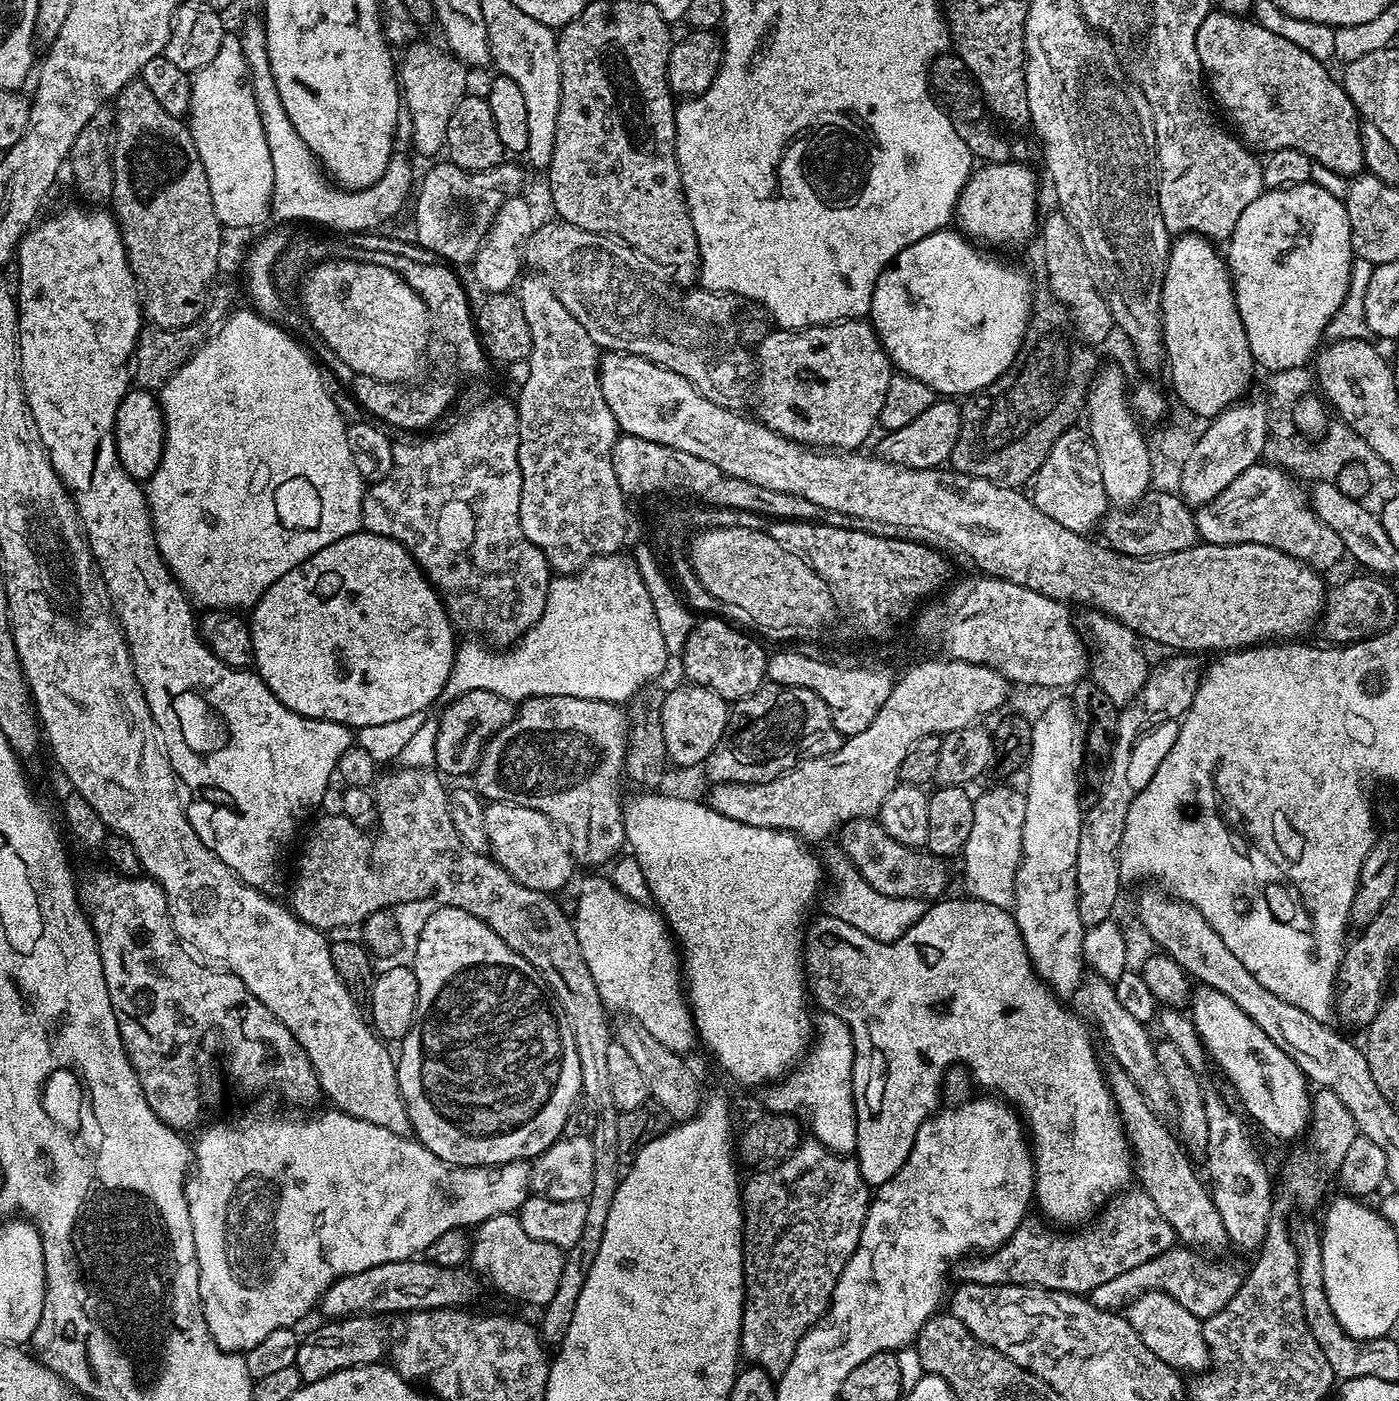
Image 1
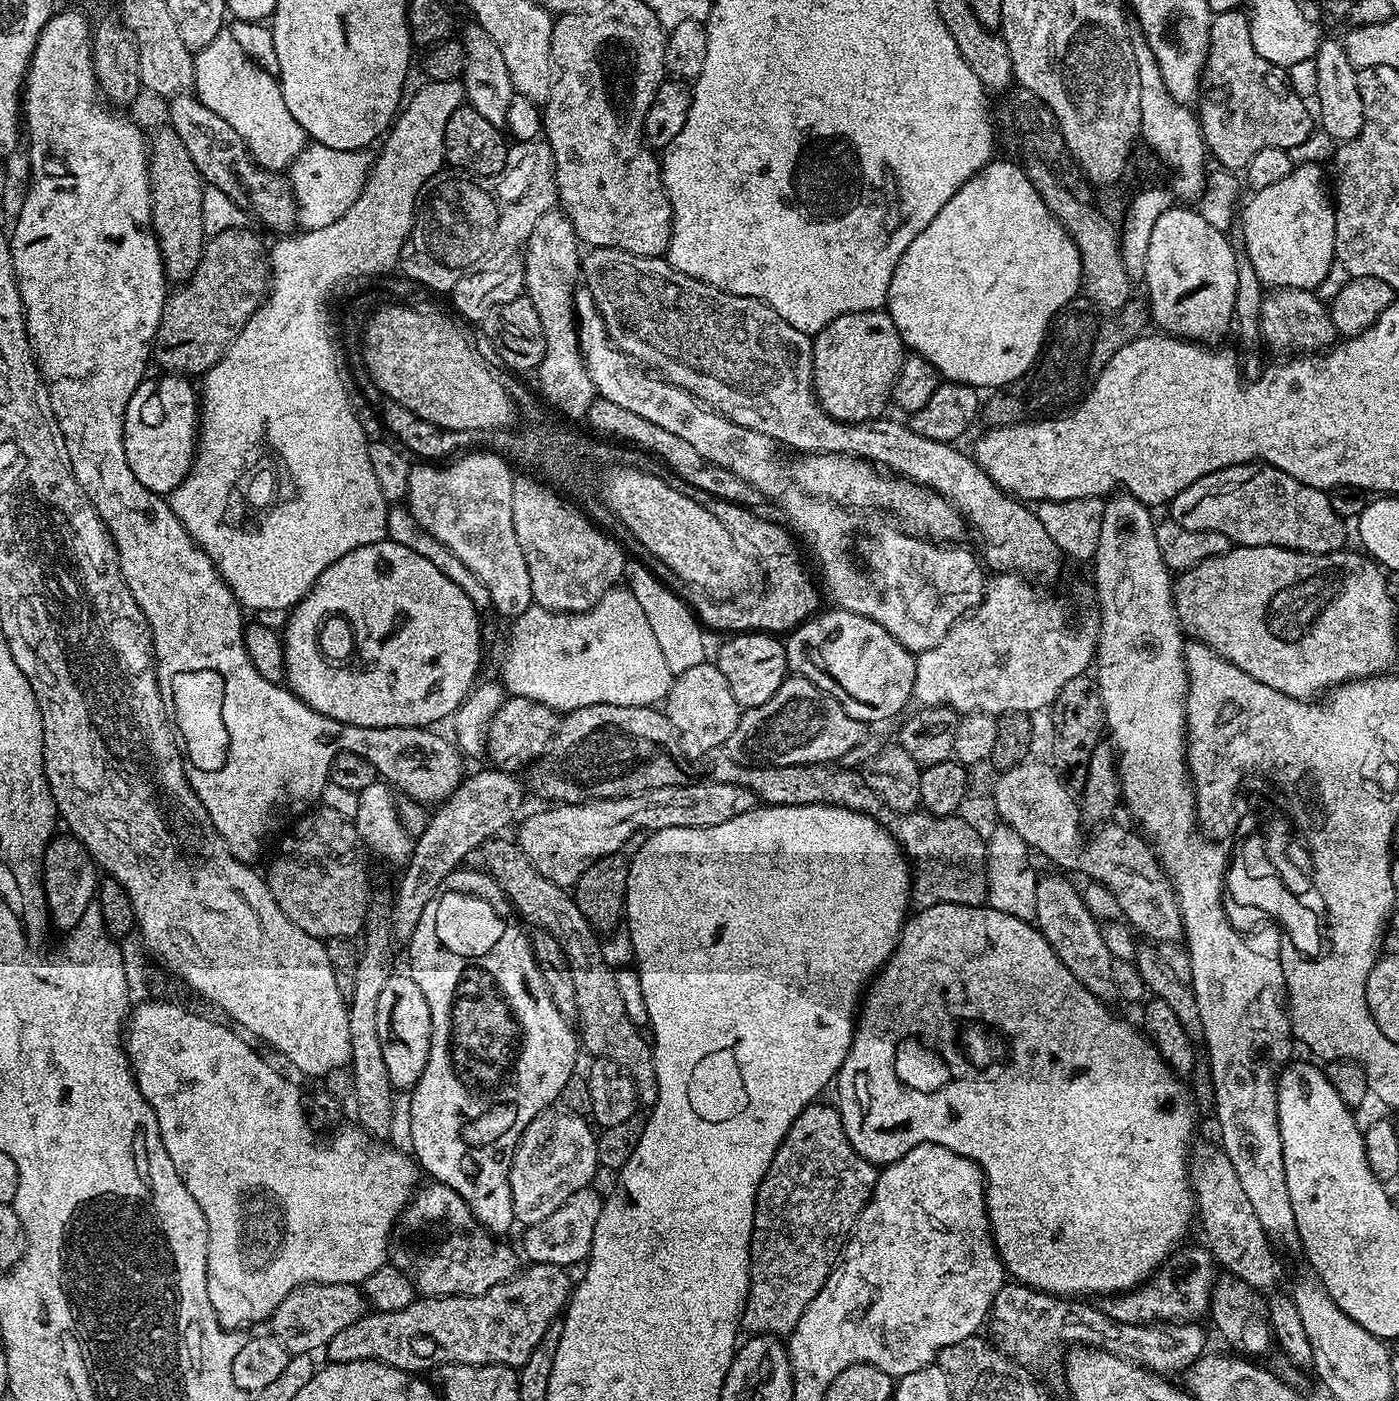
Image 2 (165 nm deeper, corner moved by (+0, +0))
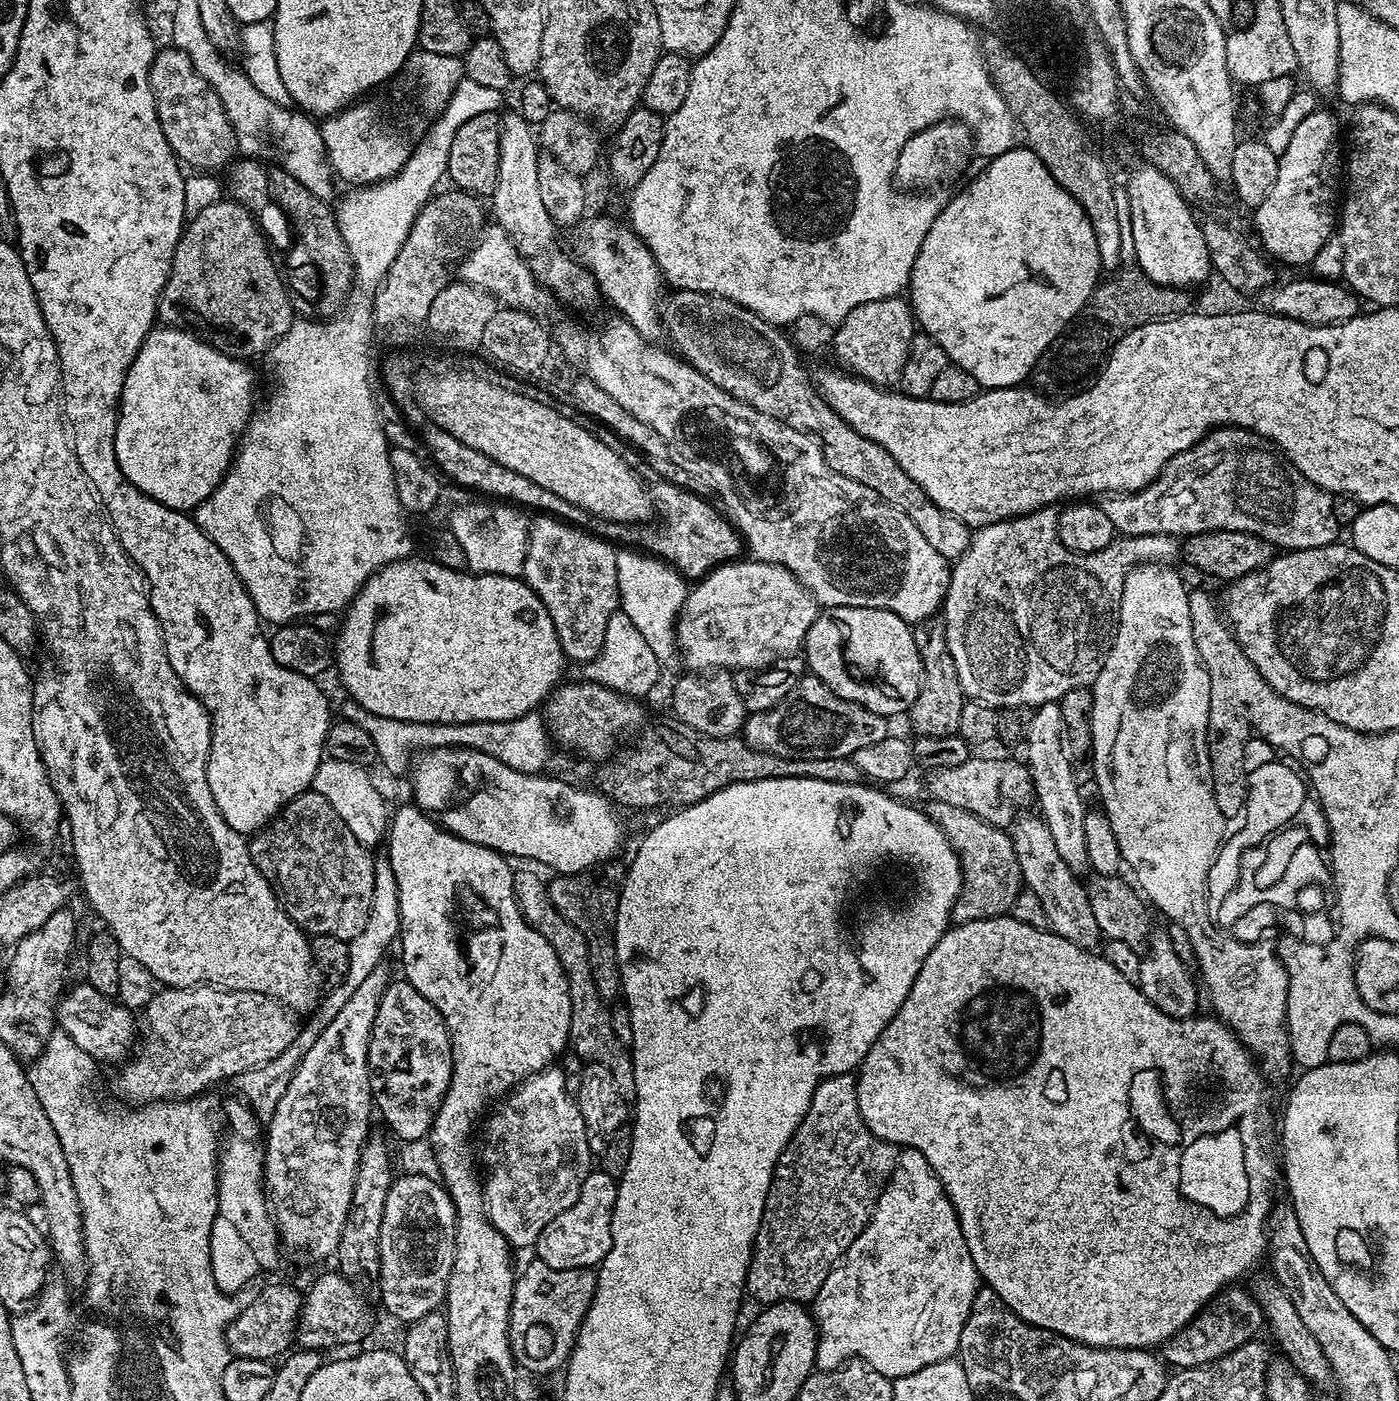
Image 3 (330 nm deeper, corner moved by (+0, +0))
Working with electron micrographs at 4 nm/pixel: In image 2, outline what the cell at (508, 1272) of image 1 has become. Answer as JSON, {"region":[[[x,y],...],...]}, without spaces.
{"region":[[[435,1182],[425,1183],[413,1195],[412,1199],[408,1202],[408,1207],[400,1213],[399,1218],[396,1220],[396,1226],[392,1229],[392,1239],[390,1241],[390,1264],[401,1271],[403,1275],[409,1277],[421,1297],[426,1296],[481,1296],[486,1290],[490,1290],[494,1286],[498,1286],[502,1282],[512,1279],[518,1271],[516,1265],[516,1252],[508,1244],[499,1244],[499,1239],[494,1238],[493,1233],[489,1232],[483,1224],[476,1221],[476,1215],[469,1210],[466,1202],[458,1195],[454,1194],[454,1190],[450,1190],[445,1184],[437,1184]]]}

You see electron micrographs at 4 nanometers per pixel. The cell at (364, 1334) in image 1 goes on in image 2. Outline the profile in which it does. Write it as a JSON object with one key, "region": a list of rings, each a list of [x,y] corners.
{"region":[[[529,1263],[527,1267],[528,1269],[525,1272],[524,1269],[517,1271],[512,1279],[486,1290],[481,1296],[426,1296],[416,1298],[412,1304],[404,1309],[394,1310],[393,1312],[369,1311],[367,1314],[360,1316],[358,1322],[350,1322],[350,1326],[346,1326],[346,1330],[342,1330],[339,1334],[334,1334],[334,1338],[330,1338],[330,1342],[326,1345],[327,1359],[333,1364],[377,1360],[380,1364],[389,1364],[392,1368],[413,1374],[424,1374],[427,1368],[432,1370],[441,1364],[505,1364],[507,1368],[519,1370],[526,1362],[526,1358],[530,1358],[530,1354],[534,1354],[534,1346],[538,1346],[538,1342],[542,1342],[542,1334],[546,1334],[548,1327],[557,1323],[558,1317],[567,1309],[574,1287],[574,1280],[568,1277],[568,1274],[570,1274],[568,1268],[560,1268],[556,1264],[534,1263]]]}

